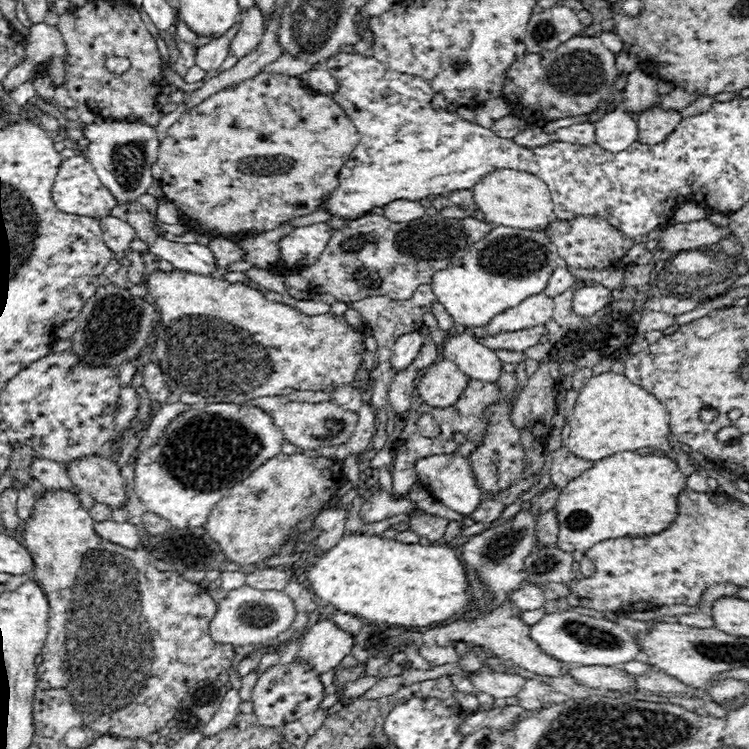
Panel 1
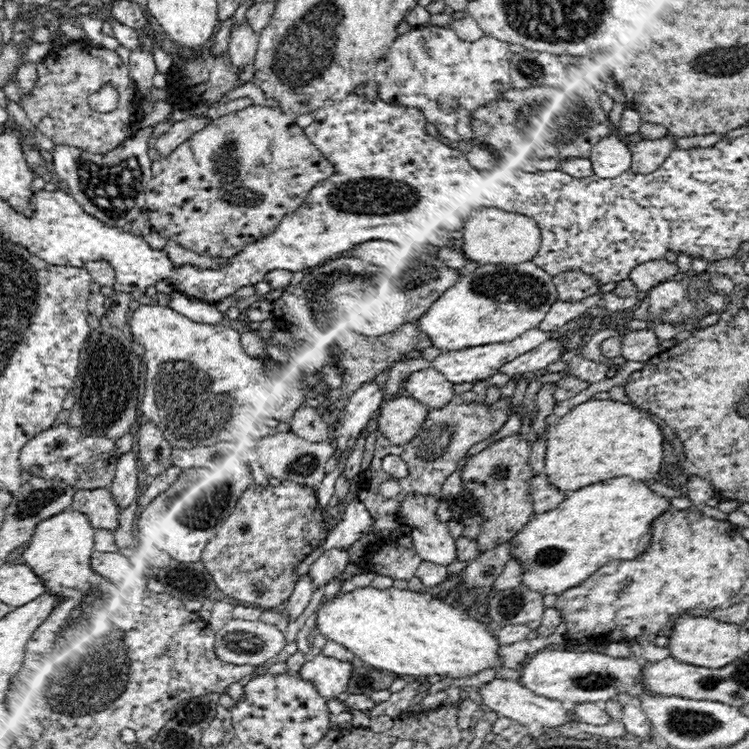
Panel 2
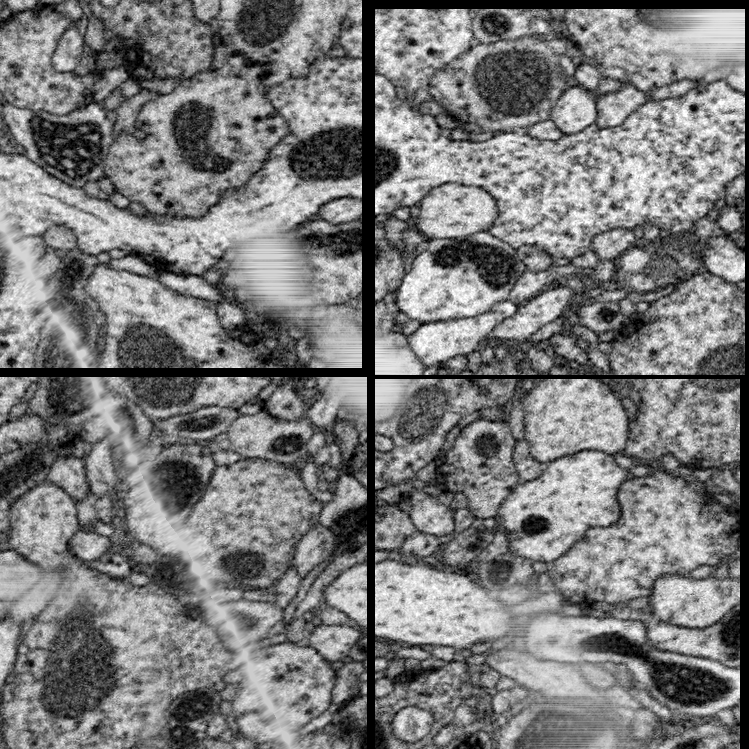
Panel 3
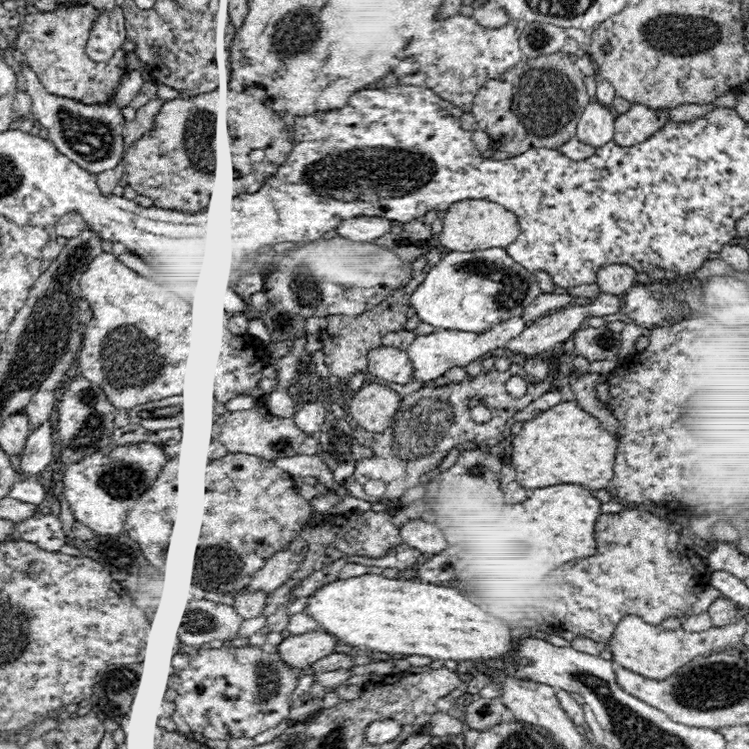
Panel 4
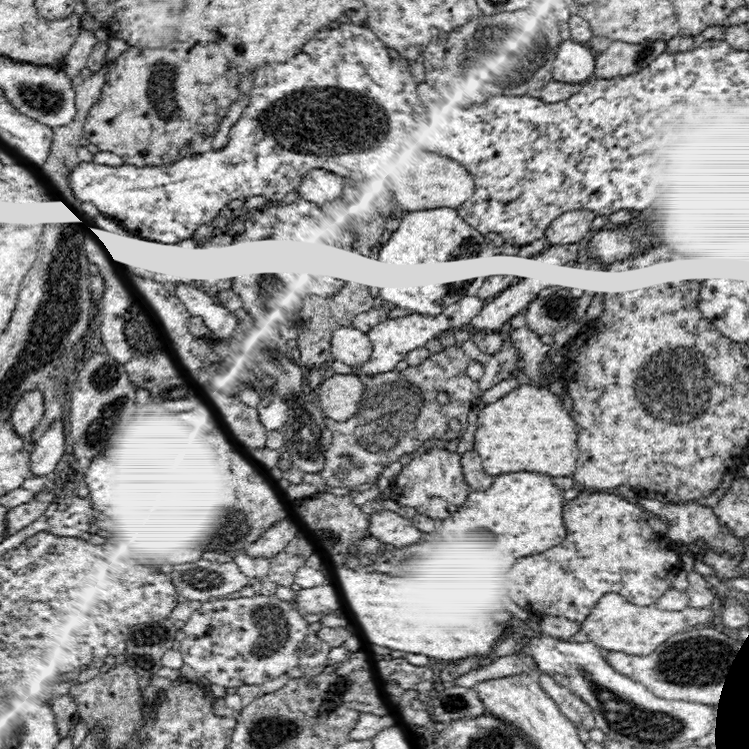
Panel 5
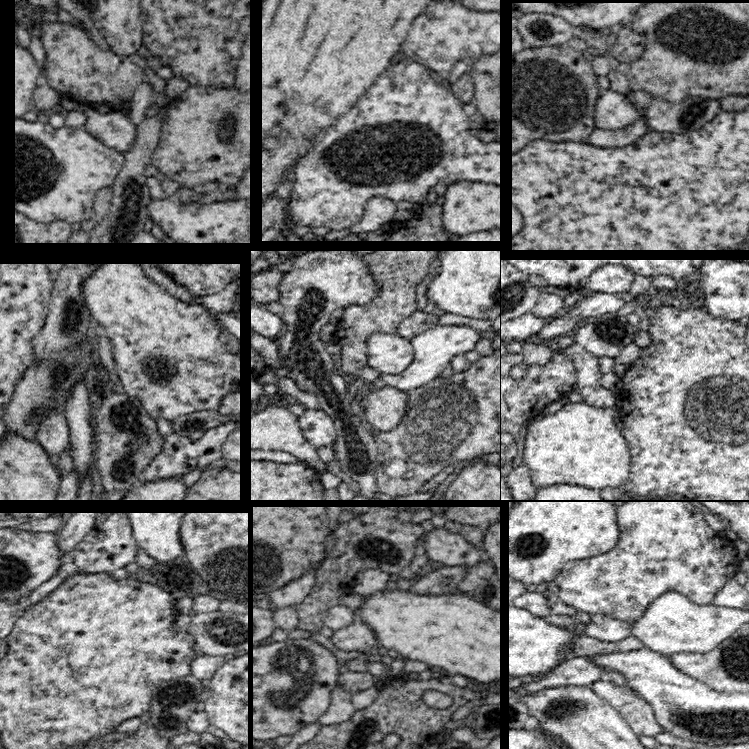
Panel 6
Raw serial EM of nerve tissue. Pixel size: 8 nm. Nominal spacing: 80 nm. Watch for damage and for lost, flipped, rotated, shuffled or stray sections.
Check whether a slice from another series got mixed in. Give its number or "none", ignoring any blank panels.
none

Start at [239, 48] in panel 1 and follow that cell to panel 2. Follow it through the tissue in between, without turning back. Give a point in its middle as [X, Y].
[243, 45]

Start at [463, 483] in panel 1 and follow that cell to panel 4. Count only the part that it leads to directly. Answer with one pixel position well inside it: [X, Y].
[428, 537]

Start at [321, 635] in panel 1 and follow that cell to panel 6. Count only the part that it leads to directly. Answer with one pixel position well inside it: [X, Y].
[358, 638]

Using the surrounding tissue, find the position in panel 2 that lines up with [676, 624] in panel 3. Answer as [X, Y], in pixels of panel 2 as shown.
[685, 661]

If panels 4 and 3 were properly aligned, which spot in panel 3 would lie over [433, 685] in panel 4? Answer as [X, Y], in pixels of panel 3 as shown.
[453, 677]

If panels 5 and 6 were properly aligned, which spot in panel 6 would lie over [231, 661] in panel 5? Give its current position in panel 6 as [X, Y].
[262, 713]

